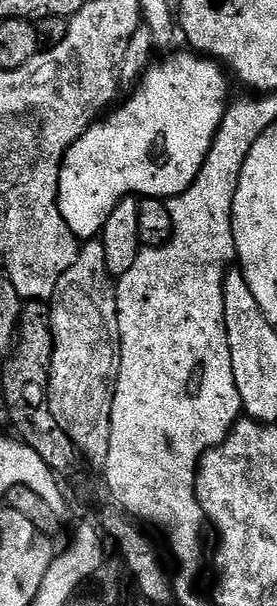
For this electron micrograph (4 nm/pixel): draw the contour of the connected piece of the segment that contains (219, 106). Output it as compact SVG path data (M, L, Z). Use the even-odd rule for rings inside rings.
M185 52L186 54L174 54L171 58L166 58L163 62L155 61L150 69L142 75L141 82L134 87L130 98L123 104L119 110L111 109L105 115L104 120L99 120L94 125L89 126L80 136L80 140L76 140L76 144L72 144L72 148L68 148L68 152L62 161L60 168L60 184L58 185L58 207L60 208L60 216L64 216L64 220L68 224L68 228L72 228L72 232L80 240L94 240L99 237L104 228L104 224L108 220L108 216L112 216L112 212L116 208L116 204L120 204L120 200L137 196L139 199L144 198L160 198L169 200L177 194L183 194L188 187L196 180L196 176L200 172L200 168L204 164L204 160L208 156L208 152L214 143L214 134L220 128L223 116L226 115L226 107L231 101L230 82L227 71L215 59L209 56L203 56L197 52Z

